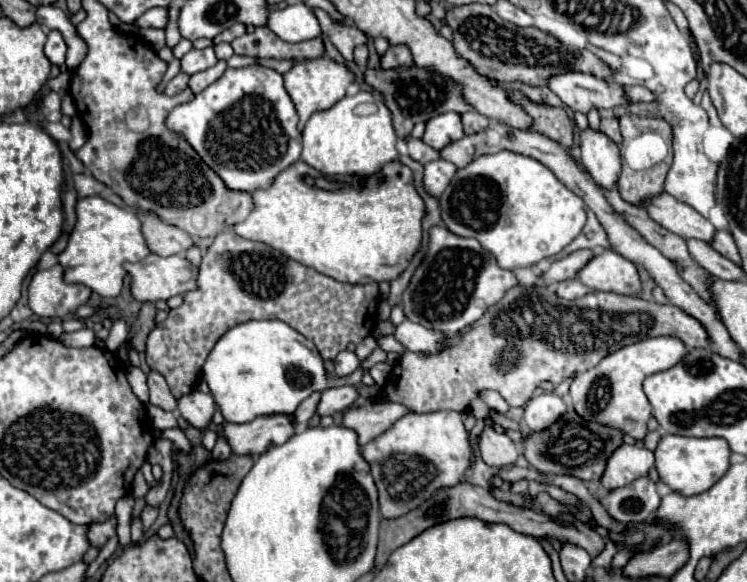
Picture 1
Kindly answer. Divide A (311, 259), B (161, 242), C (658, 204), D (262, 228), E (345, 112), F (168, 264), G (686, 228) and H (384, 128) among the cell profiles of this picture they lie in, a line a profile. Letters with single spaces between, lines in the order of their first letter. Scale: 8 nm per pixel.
A D
B
C G
E H
F

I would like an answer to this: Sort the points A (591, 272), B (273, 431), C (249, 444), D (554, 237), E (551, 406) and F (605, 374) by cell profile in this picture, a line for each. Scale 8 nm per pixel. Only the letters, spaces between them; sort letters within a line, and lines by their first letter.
A
B C
D
E
F

